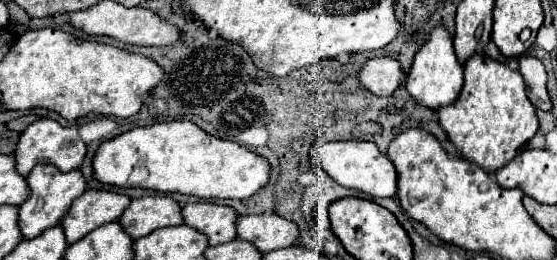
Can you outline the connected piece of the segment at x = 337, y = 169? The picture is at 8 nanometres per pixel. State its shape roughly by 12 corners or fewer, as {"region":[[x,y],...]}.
{"region":[[317,140],[311,164],[337,184],[395,196],[391,160],[365,140]]}

